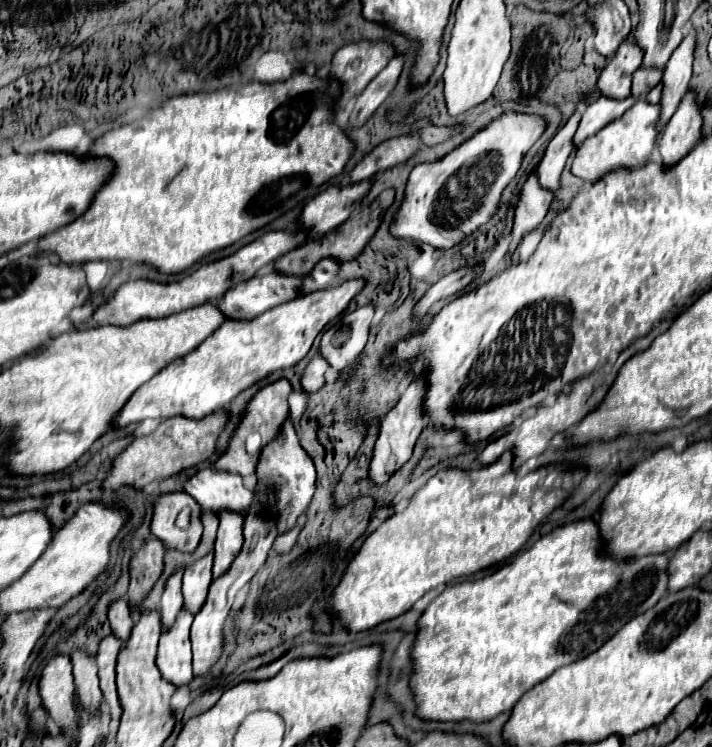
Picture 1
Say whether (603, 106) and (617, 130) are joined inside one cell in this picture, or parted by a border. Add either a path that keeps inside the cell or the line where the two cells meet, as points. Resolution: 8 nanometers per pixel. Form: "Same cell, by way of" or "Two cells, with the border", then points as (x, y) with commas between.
Two cells, with the border (576, 147), (582, 144), (588, 137), (595, 135), (602, 127), (611, 123), (614, 119), (619, 119), (636, 103), (636, 100)

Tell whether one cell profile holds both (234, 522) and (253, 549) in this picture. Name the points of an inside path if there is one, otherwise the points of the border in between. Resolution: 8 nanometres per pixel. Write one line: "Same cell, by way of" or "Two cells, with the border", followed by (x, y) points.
Two cells, with the border (213, 579), (223, 577), (224, 573), (231, 569), (234, 561), (242, 552), (243, 544), (245, 543), (243, 534), (245, 521)

